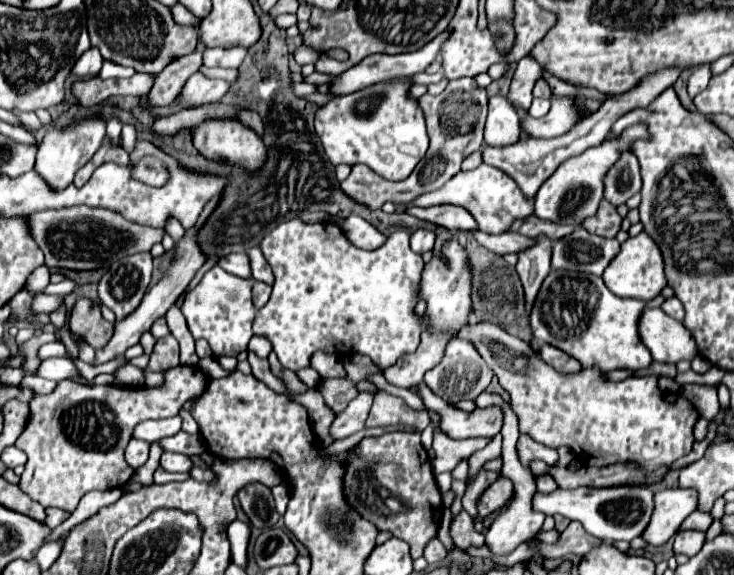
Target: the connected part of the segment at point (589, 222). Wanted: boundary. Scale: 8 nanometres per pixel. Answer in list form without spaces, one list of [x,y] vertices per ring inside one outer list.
[[[602,200],[598,206],[598,214],[586,218],[586,222],[582,222],[582,228],[586,228],[590,234],[596,234],[596,236],[614,238],[620,232],[620,224],[622,224],[622,218],[618,216],[616,206]]]

